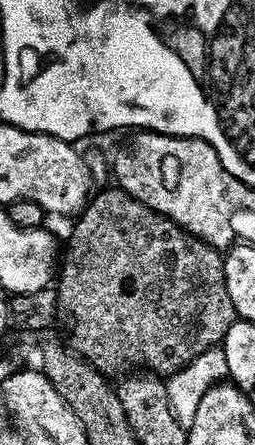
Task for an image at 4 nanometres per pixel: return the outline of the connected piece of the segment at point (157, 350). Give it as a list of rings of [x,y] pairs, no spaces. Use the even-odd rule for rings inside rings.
[[[110,189],[103,190],[100,194],[98,191],[74,219],[75,227],[72,228],[71,235],[67,238],[67,251],[64,254],[62,251],[61,265],[57,270],[57,282],[59,278],[57,322],[58,325],[63,325],[63,330],[67,333],[66,345],[105,376],[112,376],[111,374],[119,376],[124,372],[134,371],[136,368],[142,368],[144,371],[160,376],[170,376],[185,368],[193,360],[197,360],[205,351],[218,347],[222,343],[223,337],[229,332],[229,328],[237,321],[233,300],[229,300],[229,288],[225,288],[224,255],[209,244],[192,238],[189,232],[185,232],[185,228],[181,228],[173,220],[161,216],[153,208],[141,204],[141,200],[129,196],[121,189]]]

